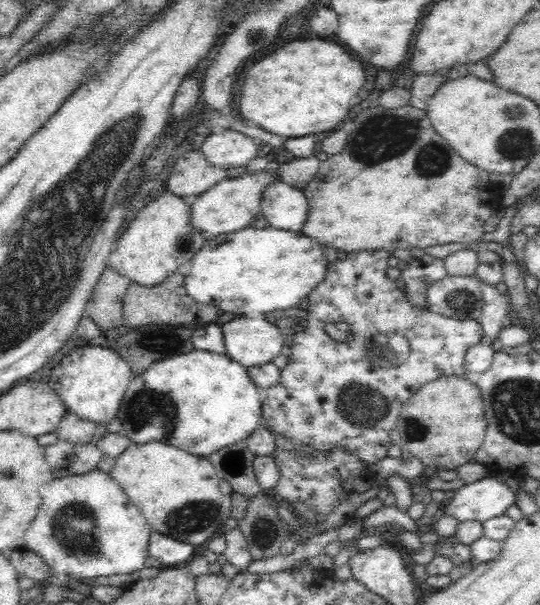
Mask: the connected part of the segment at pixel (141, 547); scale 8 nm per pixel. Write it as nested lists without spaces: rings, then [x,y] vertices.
[[[92,468],[84,474],[54,478],[42,484],[42,506],[30,528],[26,530],[26,546],[40,555],[50,569],[48,580],[61,589],[69,589],[71,582],[79,582],[80,578],[98,578],[112,574],[132,574],[144,568],[148,553],[149,538],[152,527],[141,515],[140,509],[130,502],[130,497],[109,473]]]

